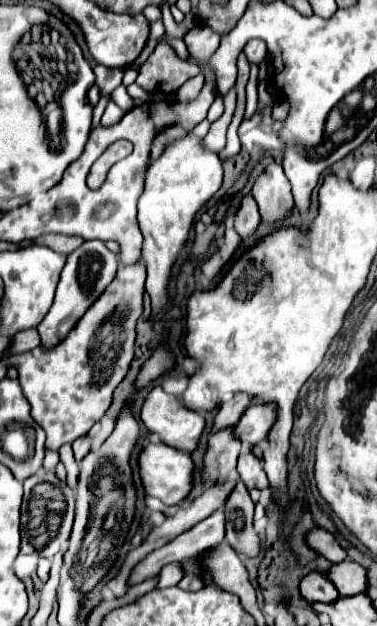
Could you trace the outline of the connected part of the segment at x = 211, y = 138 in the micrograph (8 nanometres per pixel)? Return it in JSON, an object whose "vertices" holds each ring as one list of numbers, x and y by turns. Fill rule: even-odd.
{"vertices":[[231,89,225,95,225,113,221,119,217,119,215,123,211,123,211,129,207,133,207,137,203,139,203,145,213,151,213,153,221,153,225,149,225,135,227,135,227,127,231,123,233,111,235,111,235,89]]}

